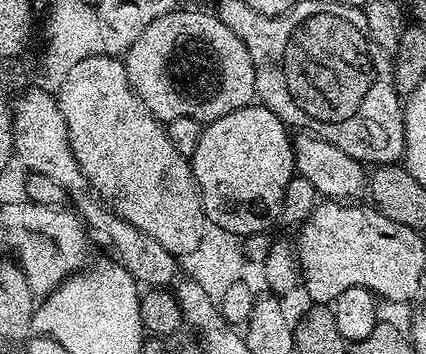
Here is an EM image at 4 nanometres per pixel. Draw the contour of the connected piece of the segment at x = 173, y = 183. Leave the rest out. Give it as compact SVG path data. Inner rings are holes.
M96 55L81 60L70 68L57 94L61 115L67 124L67 138L79 169L87 176L88 186L108 209L133 227L161 243L175 258L190 255L201 243L205 228L203 204L191 162L169 143L164 122L151 116L150 111L131 89L122 60L115 55Z

